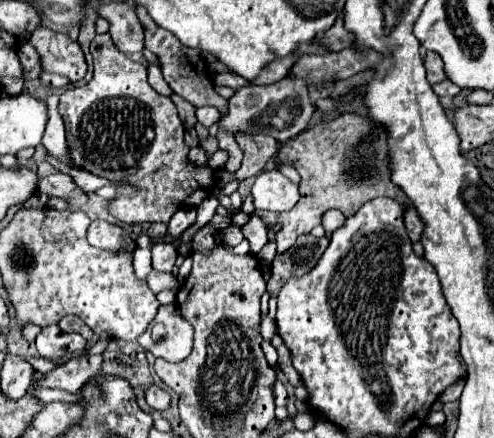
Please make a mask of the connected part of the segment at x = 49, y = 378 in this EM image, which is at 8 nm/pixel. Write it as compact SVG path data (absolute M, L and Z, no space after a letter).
M78 356L48 372L42 382L34 384L34 388L60 388L68 392L78 392L80 388L84 388L84 384L102 374L100 368L102 356Z

